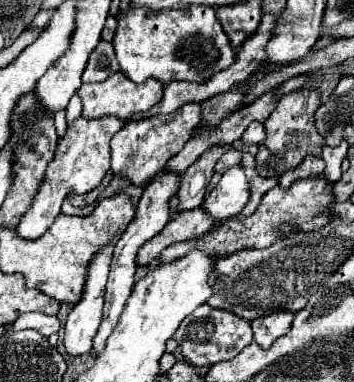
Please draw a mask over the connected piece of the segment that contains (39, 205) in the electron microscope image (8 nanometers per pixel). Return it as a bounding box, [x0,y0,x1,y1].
[17,115,123,239]

